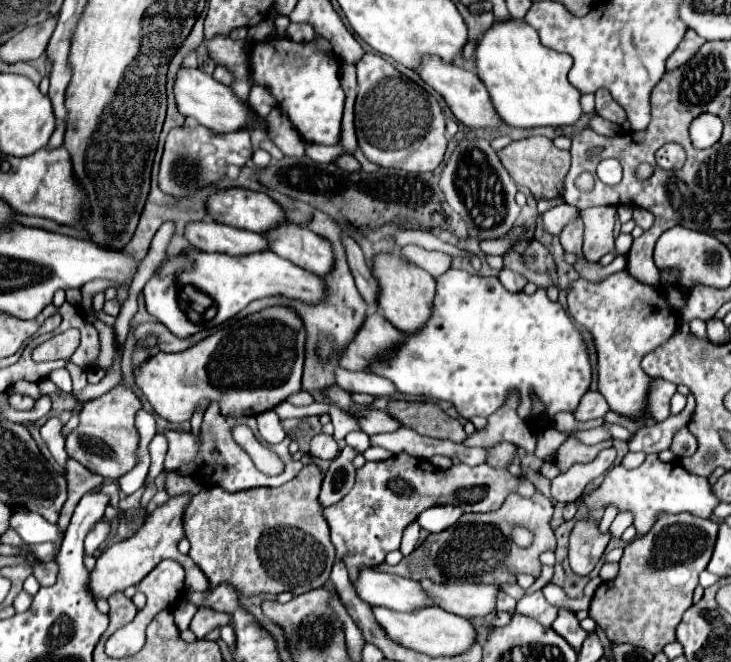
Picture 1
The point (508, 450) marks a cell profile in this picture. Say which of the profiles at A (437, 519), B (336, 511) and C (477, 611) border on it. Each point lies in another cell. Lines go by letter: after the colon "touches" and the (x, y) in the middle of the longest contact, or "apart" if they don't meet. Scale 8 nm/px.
A: apart
B: touches (495, 466)
C: apart

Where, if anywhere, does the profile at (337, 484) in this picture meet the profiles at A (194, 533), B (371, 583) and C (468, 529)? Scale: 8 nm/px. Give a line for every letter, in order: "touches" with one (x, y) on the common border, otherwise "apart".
A: touches (320, 491)
B: apart
C: apart

